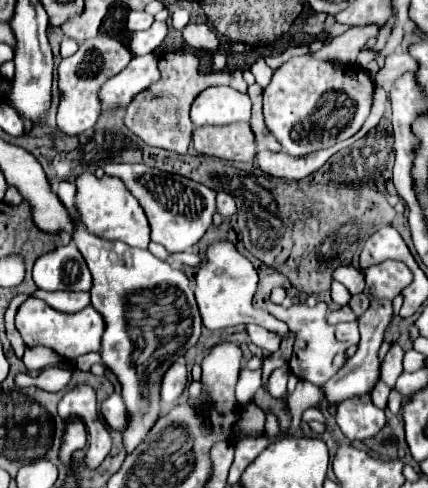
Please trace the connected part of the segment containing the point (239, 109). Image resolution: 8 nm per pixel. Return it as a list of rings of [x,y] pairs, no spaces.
[[[212,86],[196,96],[190,120],[198,126],[218,126],[250,120],[250,98],[228,86]]]

